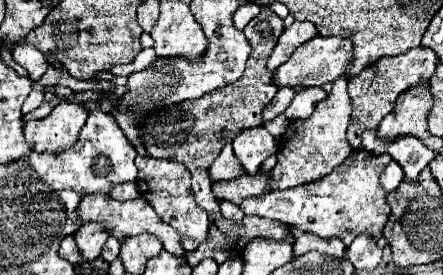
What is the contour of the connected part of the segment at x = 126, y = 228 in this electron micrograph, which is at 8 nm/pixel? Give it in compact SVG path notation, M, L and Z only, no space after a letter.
M91 194L91 196L85 196L79 204L79 216L81 216L81 222L107 222L109 224L109 230L111 230L111 236L115 238L129 238L129 236L137 236L137 234L155 234L155 236L161 236L161 242L165 246L167 252L175 254L175 256L183 256L185 250L181 248L181 238L177 236L177 230L171 228L169 224L165 224L157 214L155 210L151 208L151 204L145 200L145 198L135 198L135 200L127 200L127 202L117 202L113 200L109 194Z

